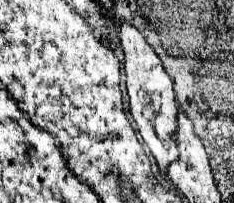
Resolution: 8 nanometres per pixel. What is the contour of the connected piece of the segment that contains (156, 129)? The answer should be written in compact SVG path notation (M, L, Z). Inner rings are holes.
M121 22L119 26L121 34L121 46L125 52L125 74L127 74L127 94L129 94L129 104L131 104L131 116L149 146L151 154L155 156L159 164L159 172L165 176L167 168L171 162L179 158L177 142L175 142L175 132L177 132L177 100L173 94L173 82L163 70L163 64L155 50L145 42L143 34L133 28L127 22Z

